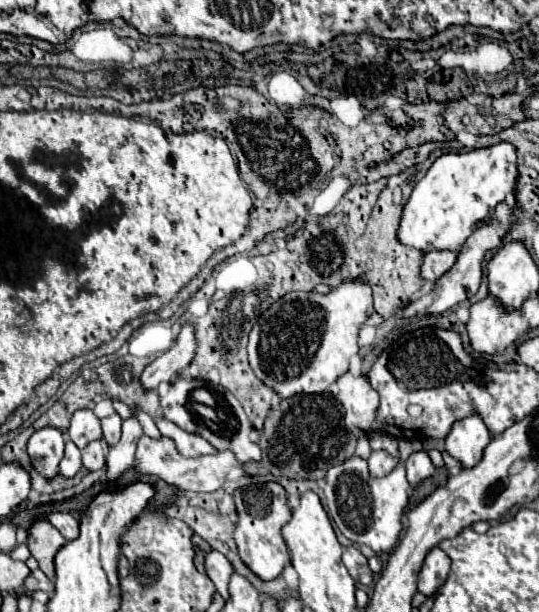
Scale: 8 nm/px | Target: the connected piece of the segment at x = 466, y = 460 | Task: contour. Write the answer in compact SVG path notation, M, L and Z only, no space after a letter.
M472 414L452 426L452 432L446 436L446 452L464 468L472 468L482 460L482 452L490 440L486 424L480 416Z

